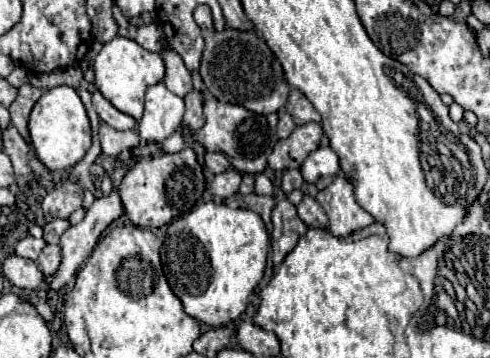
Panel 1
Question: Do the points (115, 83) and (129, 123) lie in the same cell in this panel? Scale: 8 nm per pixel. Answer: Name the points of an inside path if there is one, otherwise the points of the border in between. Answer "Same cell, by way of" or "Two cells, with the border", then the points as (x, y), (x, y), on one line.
Two cells, with the border (97, 90), (121, 113), (134, 117), (138, 122)

